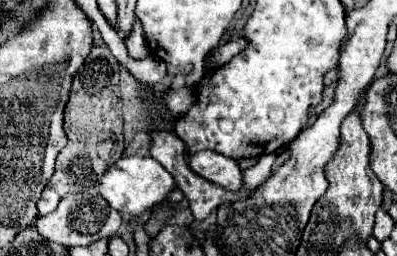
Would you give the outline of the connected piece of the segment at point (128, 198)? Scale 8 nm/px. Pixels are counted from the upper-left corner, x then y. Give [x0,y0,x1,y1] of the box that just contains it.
[101,156,177,216]

